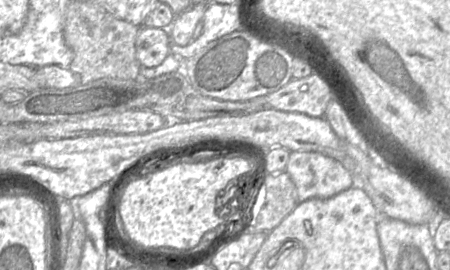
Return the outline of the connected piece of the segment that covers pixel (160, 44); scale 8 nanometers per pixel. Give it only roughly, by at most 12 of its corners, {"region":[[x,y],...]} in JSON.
{"region":[[140,26],[135,49],[141,66],[170,54],[166,30]]}

